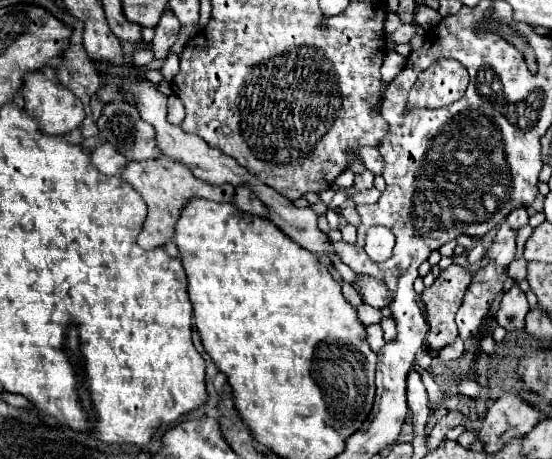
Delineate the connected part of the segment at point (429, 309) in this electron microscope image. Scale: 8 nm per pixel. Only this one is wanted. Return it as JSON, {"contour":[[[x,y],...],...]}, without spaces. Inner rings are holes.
{"contour":[[[452,263],[448,269],[440,271],[440,275],[436,277],[436,281],[422,291],[420,299],[424,303],[424,311],[426,311],[426,317],[428,317],[428,335],[426,335],[426,341],[428,341],[428,347],[436,353],[440,349],[444,349],[446,345],[450,345],[456,337],[458,337],[458,329],[456,329],[456,323],[454,323],[454,315],[460,307],[460,301],[464,299],[464,291],[468,289],[472,281],[472,273],[462,267],[462,265],[456,265]]]}

